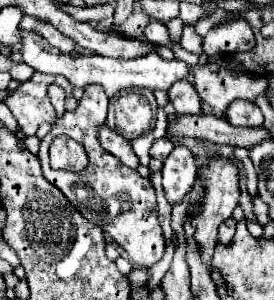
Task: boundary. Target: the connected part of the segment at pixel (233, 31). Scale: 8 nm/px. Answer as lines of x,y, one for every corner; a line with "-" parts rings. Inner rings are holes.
243,19
243,21
233,21
239,25
231,25
231,29
227,29
227,25
219,25
213,27
205,39
203,39
203,49
207,55
223,55
223,53
243,53
243,51
251,51
251,47
255,47
255,37
251,25

